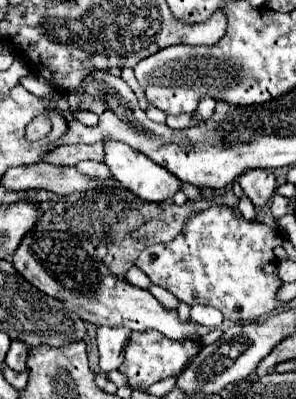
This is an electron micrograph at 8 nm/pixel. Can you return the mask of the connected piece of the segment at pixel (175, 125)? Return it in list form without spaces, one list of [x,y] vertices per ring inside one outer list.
[[[182,113],[177,116],[167,116],[166,124],[172,129],[184,129],[189,127],[193,116]]]

